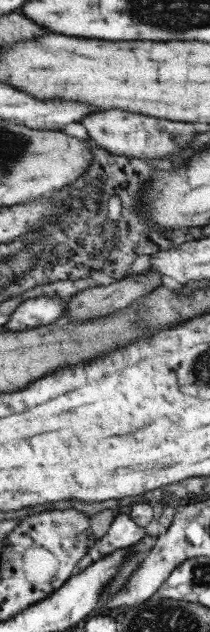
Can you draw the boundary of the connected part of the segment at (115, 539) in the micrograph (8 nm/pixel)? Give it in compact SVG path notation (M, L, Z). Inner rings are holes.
M129 515L115 516L111 525L99 540L95 540L92 546L87 550L87 553L80 561L77 561L71 575L81 573L83 569L87 569L91 563L99 561L101 556L106 553L114 552L119 548L128 548L131 545L137 544L145 537L144 528L135 525Z

